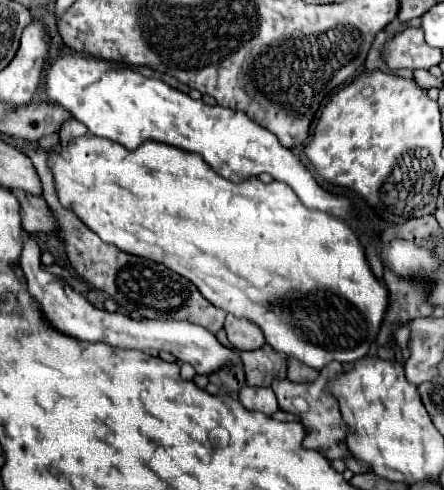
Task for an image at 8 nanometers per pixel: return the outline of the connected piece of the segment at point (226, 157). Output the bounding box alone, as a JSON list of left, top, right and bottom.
[46,54,354,220]

